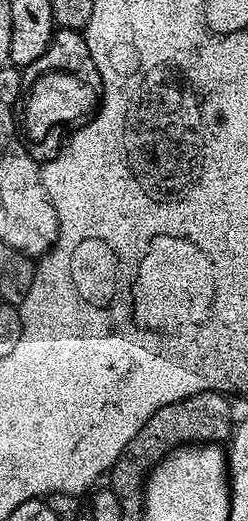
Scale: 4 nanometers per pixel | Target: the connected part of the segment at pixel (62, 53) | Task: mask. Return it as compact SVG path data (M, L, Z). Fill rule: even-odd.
M57 28L52 34L50 47L42 51L42 55L34 63L23 66L21 87L26 93L28 103L22 117L22 140L28 146L28 153L43 163L60 152L65 141L76 130L81 129L87 121L91 121L98 109L98 98L102 93L102 79L98 75L98 67L94 67L94 59L90 55L90 47L86 43L83 32L78 29Z

